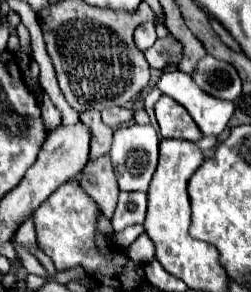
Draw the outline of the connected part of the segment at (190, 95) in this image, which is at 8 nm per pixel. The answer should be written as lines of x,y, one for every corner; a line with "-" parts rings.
174,70
164,72
158,88
164,94
170,94
178,104
182,104
188,114
194,118
204,136
220,136
234,112
232,102
224,102
204,94
188,74

